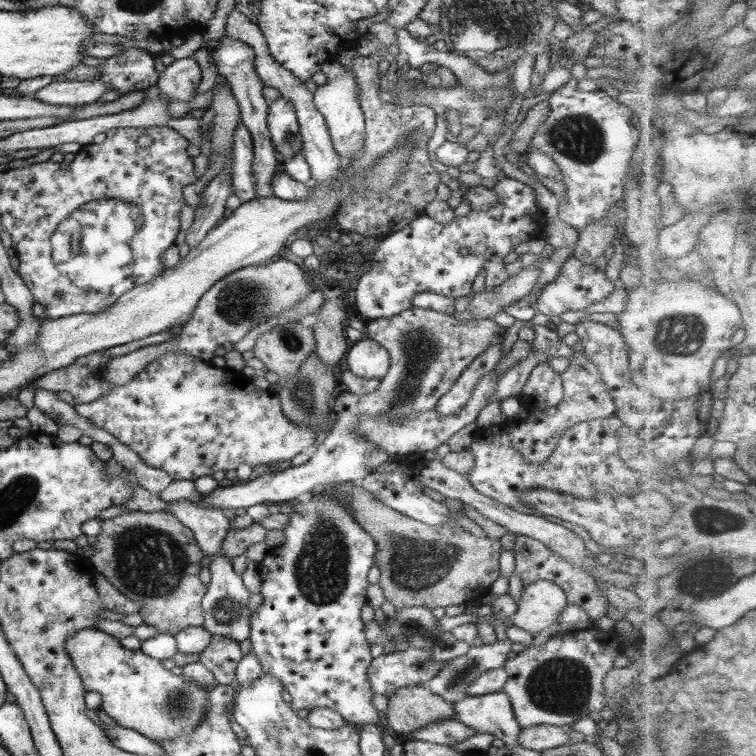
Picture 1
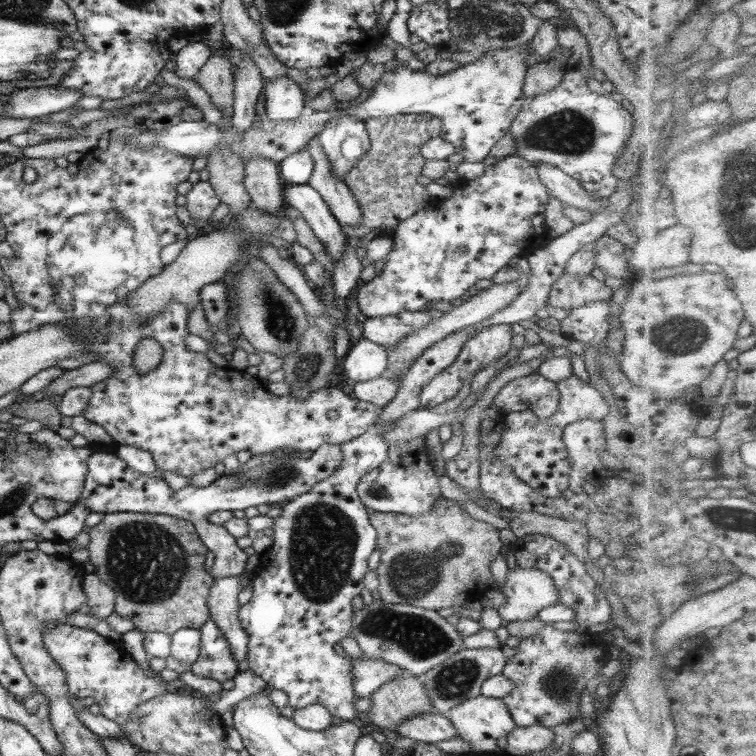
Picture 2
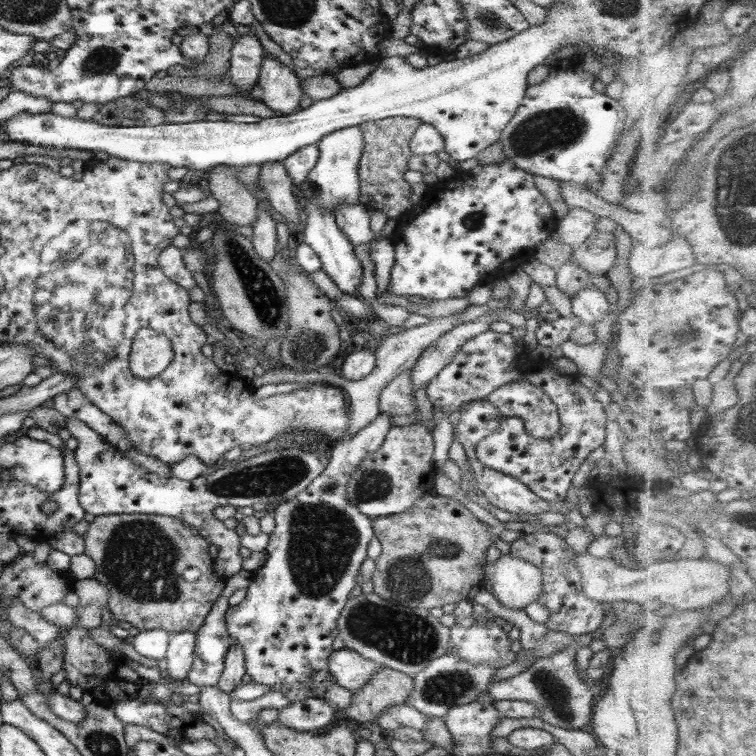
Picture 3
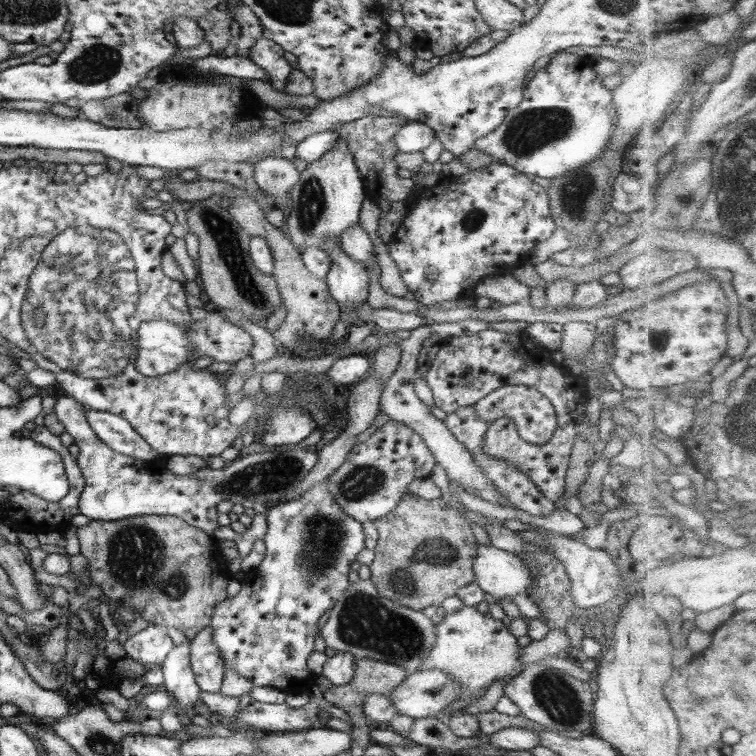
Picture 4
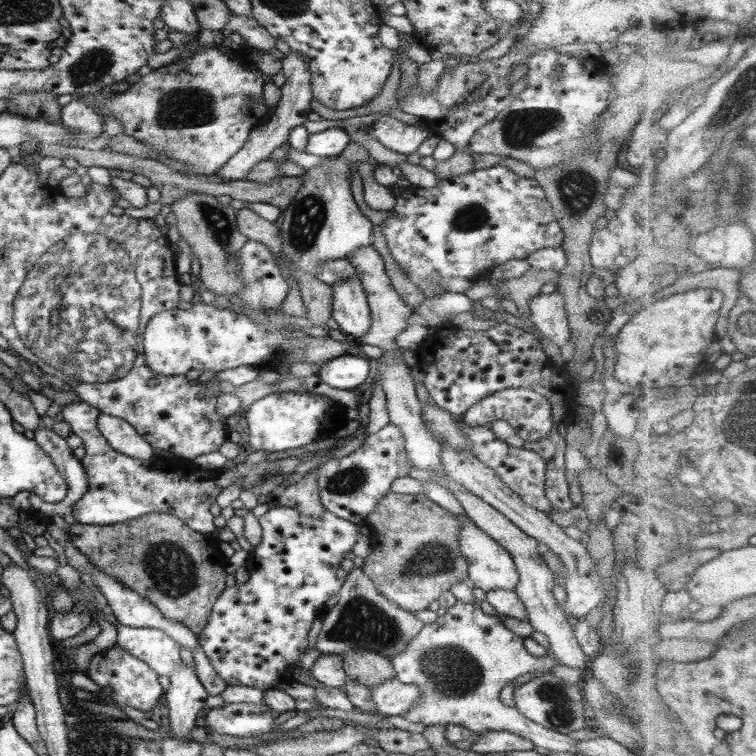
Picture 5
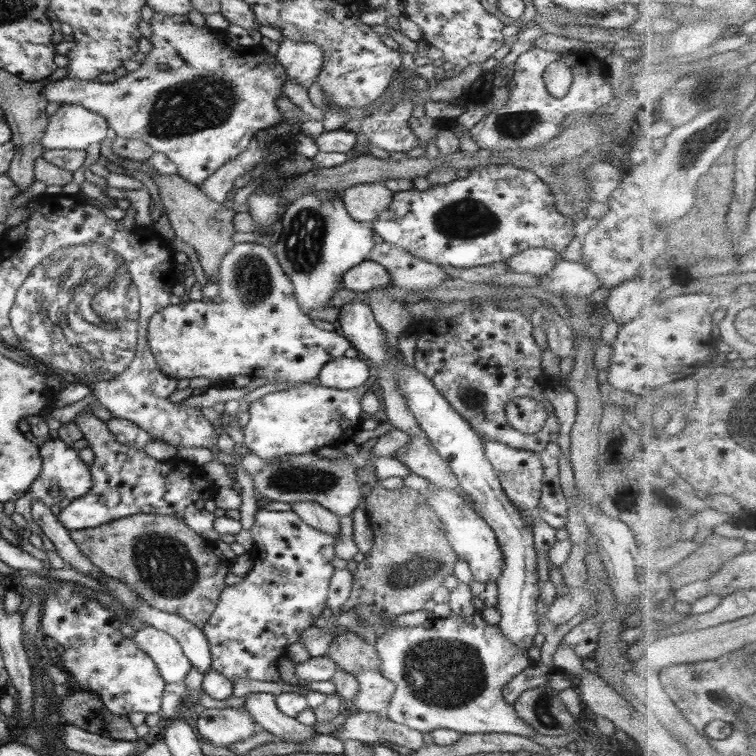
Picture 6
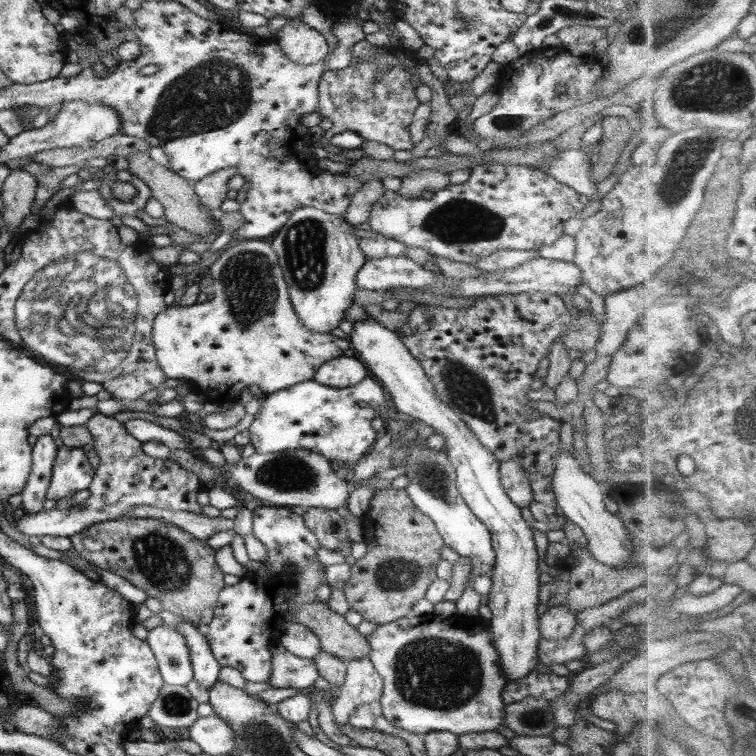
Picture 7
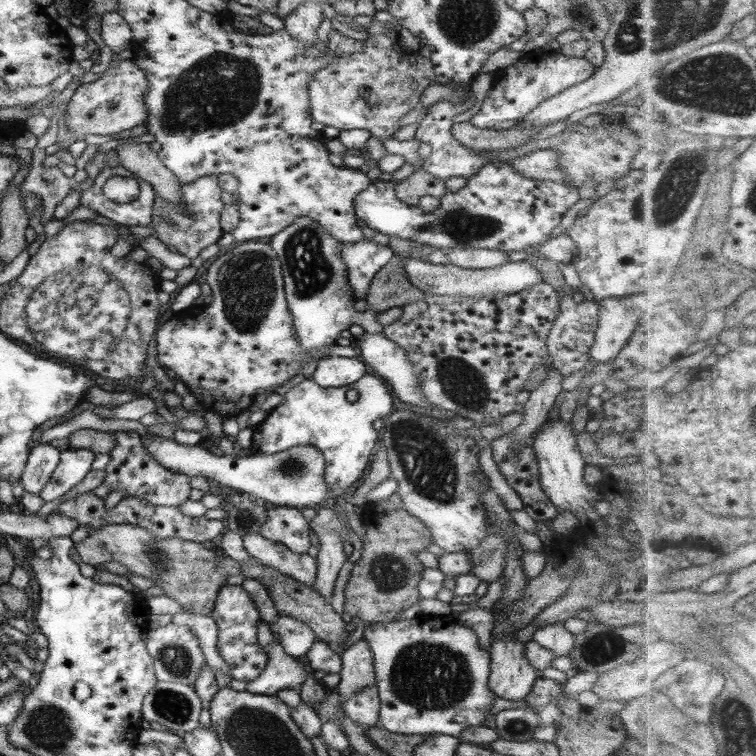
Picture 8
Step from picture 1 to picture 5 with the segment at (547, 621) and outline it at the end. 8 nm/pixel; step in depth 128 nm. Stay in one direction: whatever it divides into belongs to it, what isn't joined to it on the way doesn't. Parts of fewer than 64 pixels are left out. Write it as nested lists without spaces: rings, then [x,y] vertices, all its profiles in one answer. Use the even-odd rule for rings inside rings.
[[[468,516],[459,518],[461,529],[459,532],[460,554],[468,561],[468,578],[472,585],[482,590],[514,590],[519,581],[519,574],[514,561],[508,551],[482,532]]]

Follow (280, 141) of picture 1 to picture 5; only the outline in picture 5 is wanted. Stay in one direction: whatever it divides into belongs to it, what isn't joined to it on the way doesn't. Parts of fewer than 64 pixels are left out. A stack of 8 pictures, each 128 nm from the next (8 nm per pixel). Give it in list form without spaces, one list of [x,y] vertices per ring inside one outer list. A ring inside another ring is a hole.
[[[231,12],[223,32],[228,36],[233,31],[242,36],[245,40],[244,45],[248,48],[256,48],[262,53],[271,53],[275,47],[276,39],[263,26],[260,26],[250,14],[249,16],[242,16]]]

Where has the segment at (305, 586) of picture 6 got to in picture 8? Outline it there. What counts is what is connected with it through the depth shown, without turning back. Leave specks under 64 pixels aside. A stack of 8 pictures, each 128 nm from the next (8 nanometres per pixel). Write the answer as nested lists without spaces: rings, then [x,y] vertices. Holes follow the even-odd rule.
[[[273,505],[266,511],[266,520],[260,535],[271,542],[278,542],[296,554],[310,548],[310,525],[298,507]],[[223,585],[218,591],[212,612],[210,616],[216,621],[218,629],[218,642],[216,643],[218,654],[230,665],[230,675],[236,680],[244,680],[246,682],[254,681],[263,673],[267,667],[267,653],[261,650],[258,638],[258,623],[260,616],[256,605],[250,594],[243,590],[242,585]]]

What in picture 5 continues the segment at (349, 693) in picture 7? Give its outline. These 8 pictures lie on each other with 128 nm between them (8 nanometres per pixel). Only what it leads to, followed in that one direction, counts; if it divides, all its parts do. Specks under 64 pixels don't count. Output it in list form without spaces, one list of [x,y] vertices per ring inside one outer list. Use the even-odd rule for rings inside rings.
[[[396,678],[371,686],[370,690],[374,706],[380,715],[400,716],[415,706],[420,696],[416,685],[404,684]]]

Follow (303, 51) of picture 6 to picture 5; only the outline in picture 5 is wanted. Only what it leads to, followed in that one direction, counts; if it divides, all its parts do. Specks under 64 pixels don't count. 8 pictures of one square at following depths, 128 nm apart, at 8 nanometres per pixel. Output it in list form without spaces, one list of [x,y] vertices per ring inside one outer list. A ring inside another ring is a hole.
[[[289,52],[284,55],[281,73],[286,77],[285,83],[280,87],[282,92],[278,105],[275,106],[271,119],[263,125],[256,127],[250,131],[249,137],[243,144],[243,147],[231,156],[227,163],[220,167],[216,172],[219,177],[232,180],[244,179],[252,170],[252,167],[258,162],[268,159],[270,154],[286,143],[293,128],[302,125],[307,120],[307,115],[312,111],[310,102],[313,94],[311,91],[311,74],[309,73],[306,57],[302,53]]]

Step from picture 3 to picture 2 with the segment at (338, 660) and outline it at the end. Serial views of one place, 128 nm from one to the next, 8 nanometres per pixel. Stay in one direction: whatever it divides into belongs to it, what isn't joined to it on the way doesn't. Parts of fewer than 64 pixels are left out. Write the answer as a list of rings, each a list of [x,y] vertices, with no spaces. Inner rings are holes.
[[[351,657],[352,684],[357,698],[370,697],[385,682],[390,682],[393,678],[401,676],[405,672],[403,668],[383,661],[382,659],[354,659]]]

